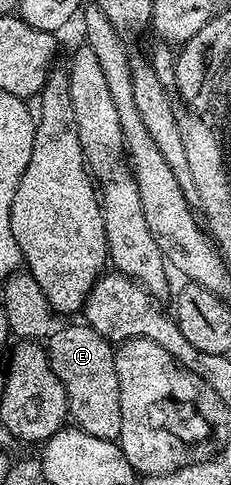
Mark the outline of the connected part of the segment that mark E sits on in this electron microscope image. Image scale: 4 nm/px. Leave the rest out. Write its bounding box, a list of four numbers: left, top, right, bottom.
[46,324,122,440]

